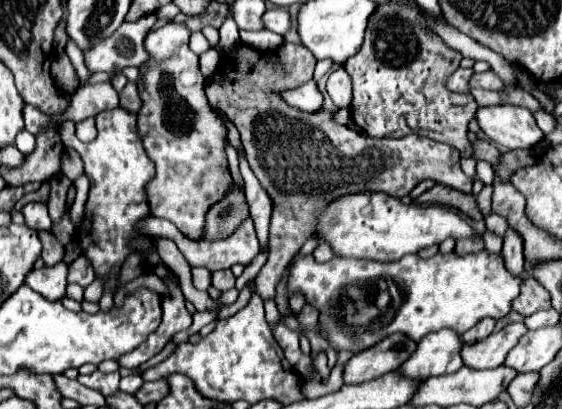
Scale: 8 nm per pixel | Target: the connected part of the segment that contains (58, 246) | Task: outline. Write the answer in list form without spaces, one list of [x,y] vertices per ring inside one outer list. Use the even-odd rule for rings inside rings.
[[[39,232],[39,238],[41,238],[41,244],[43,244],[43,252],[41,252],[41,258],[45,260],[45,264],[57,264],[63,260],[63,254],[65,254],[65,248],[59,240],[55,240],[55,236],[51,232]]]

